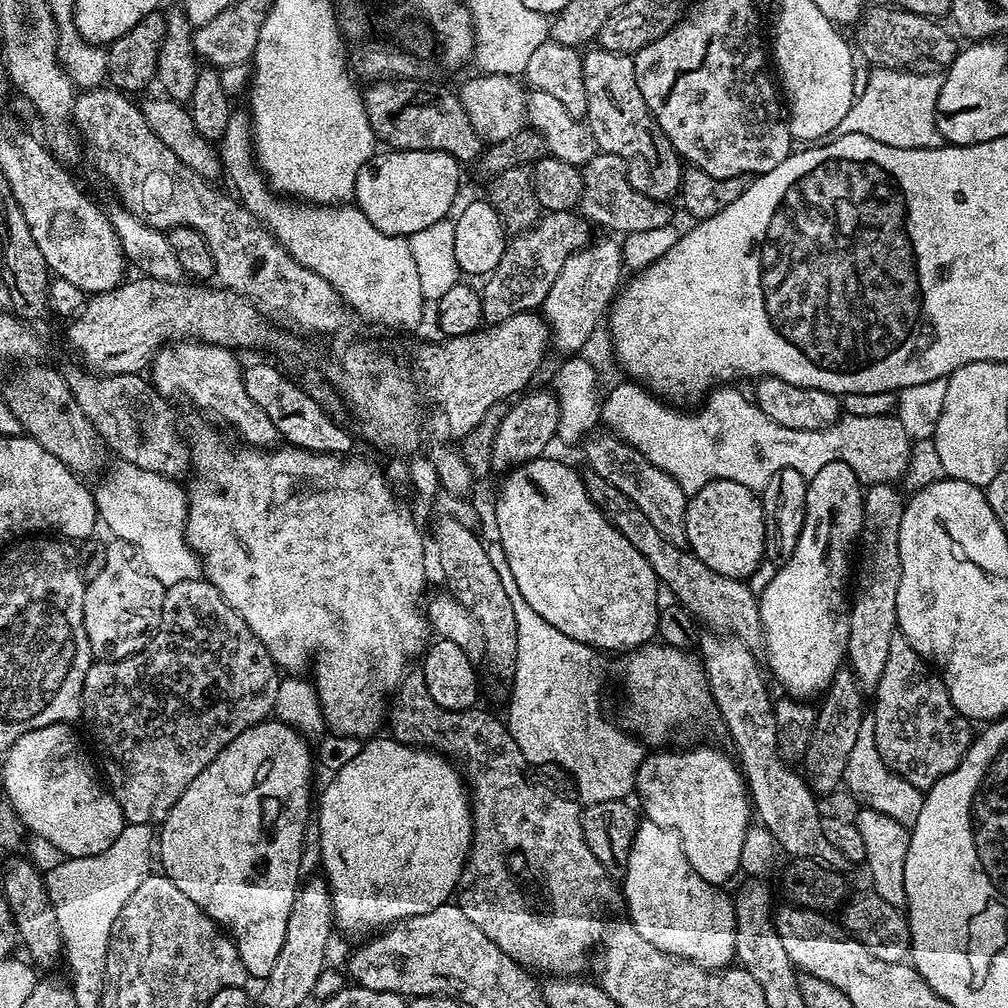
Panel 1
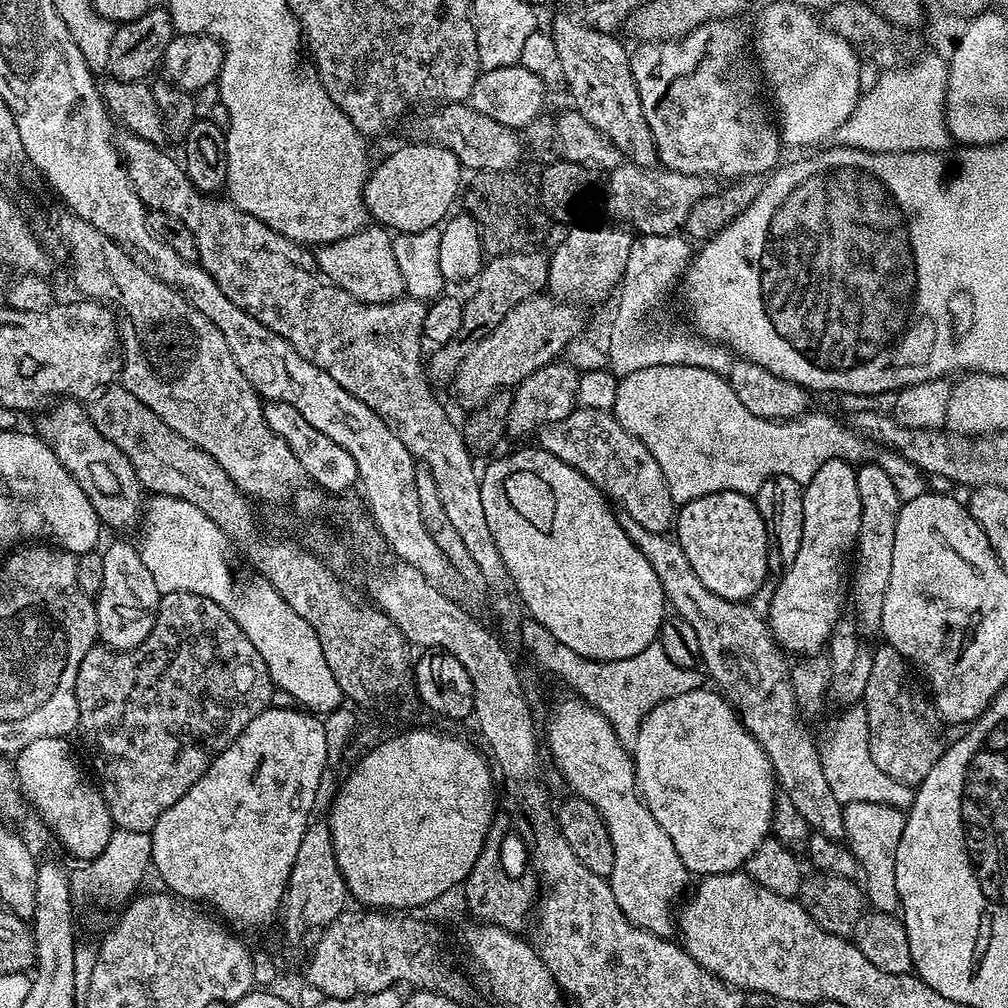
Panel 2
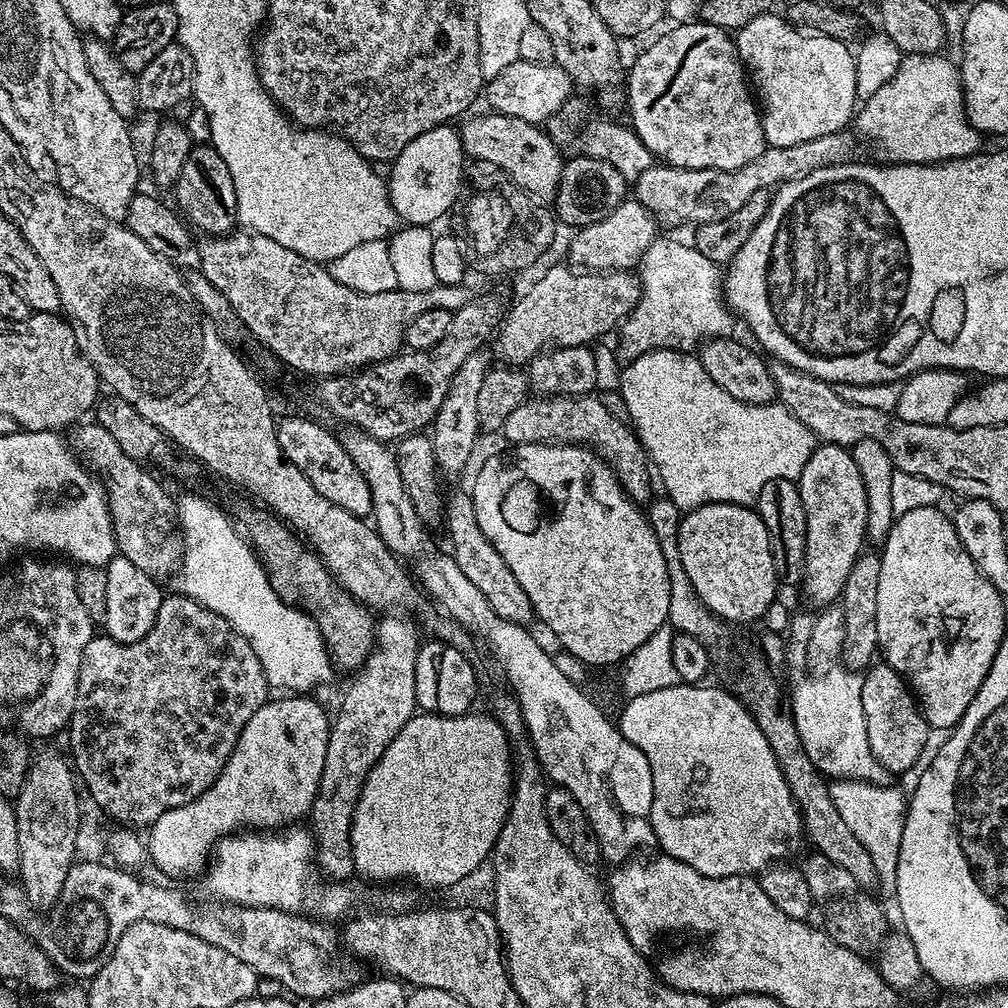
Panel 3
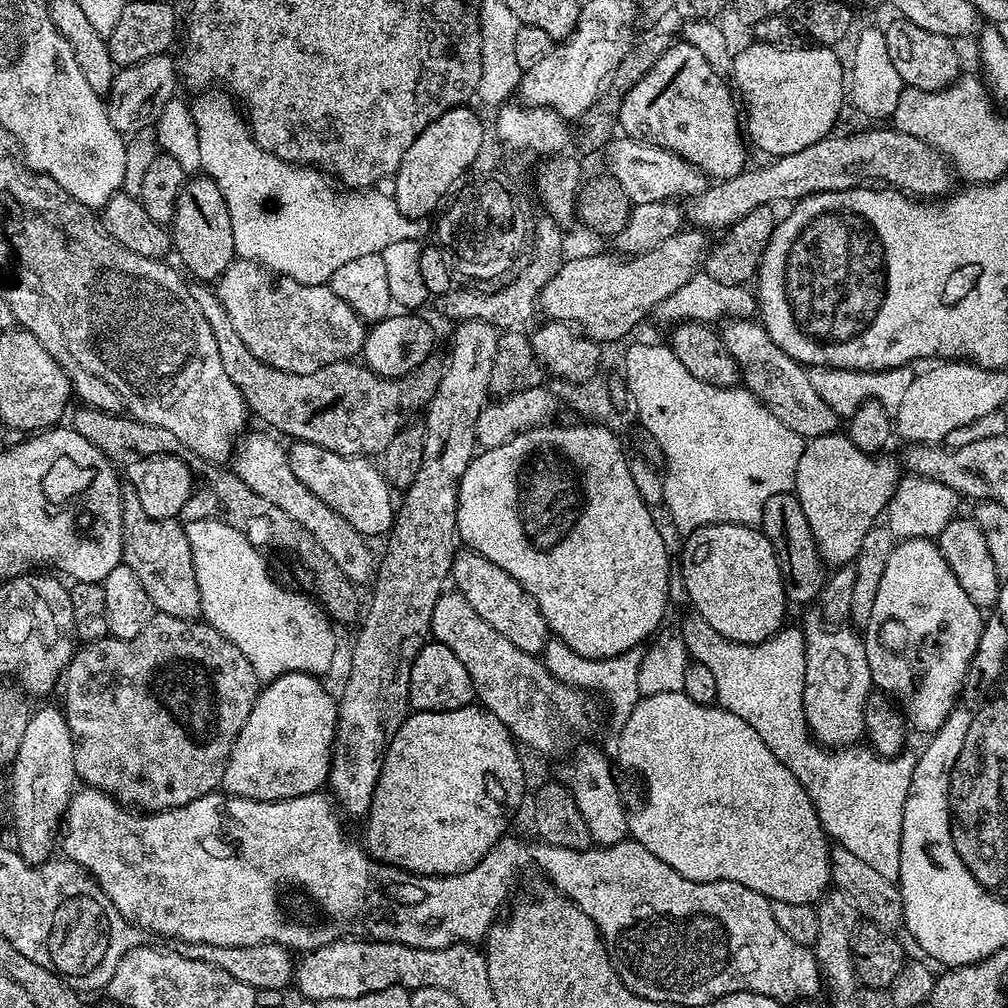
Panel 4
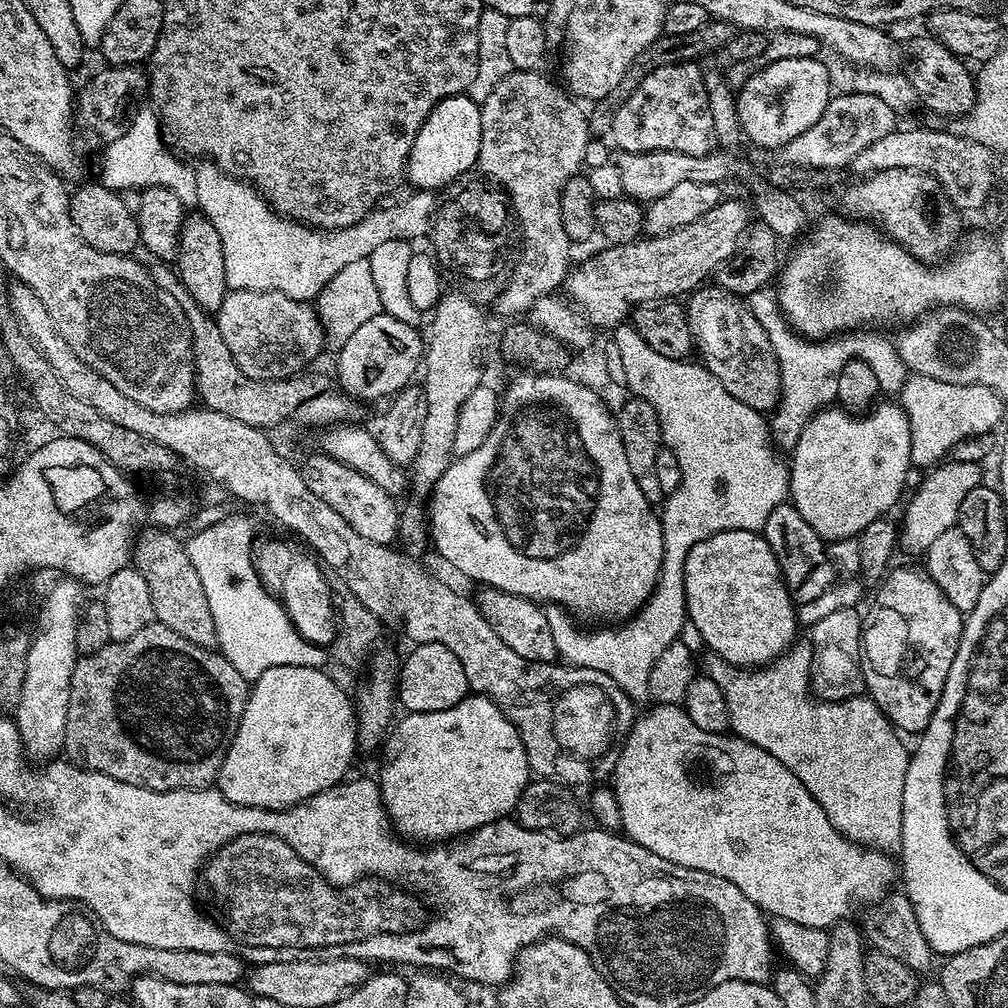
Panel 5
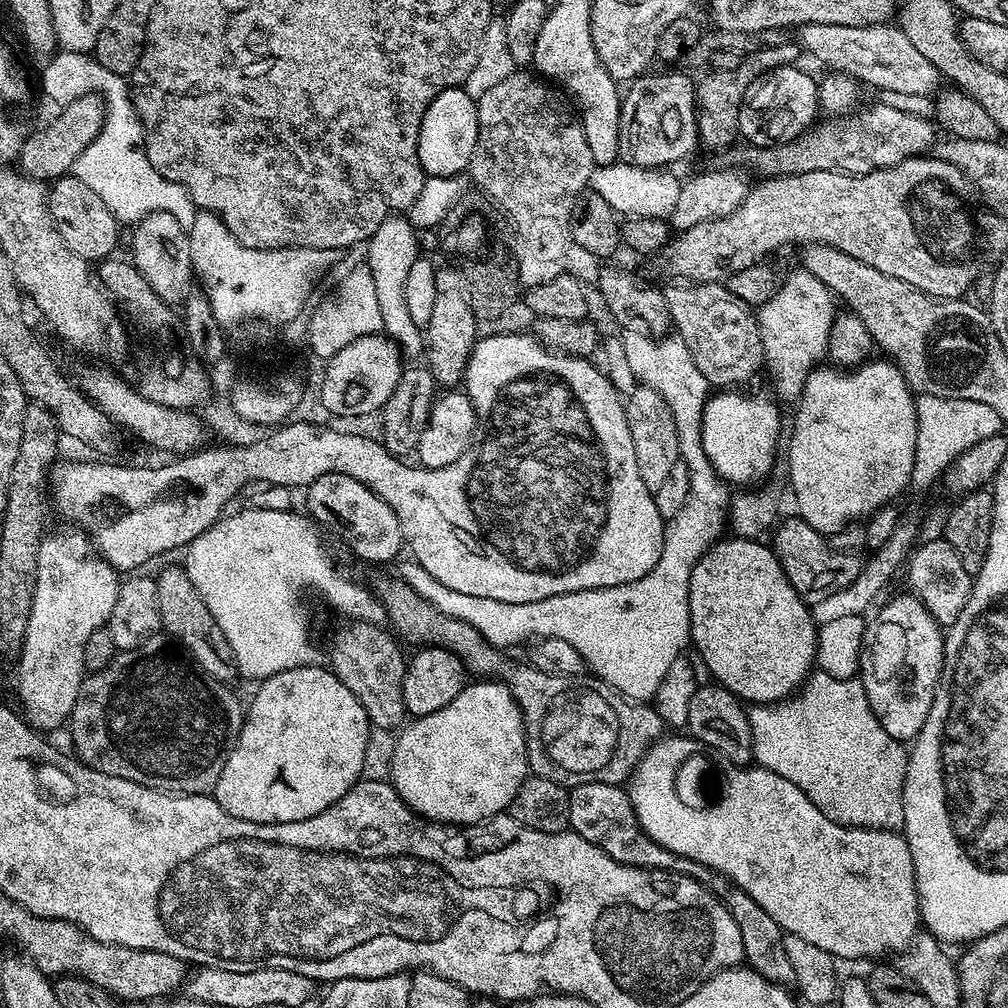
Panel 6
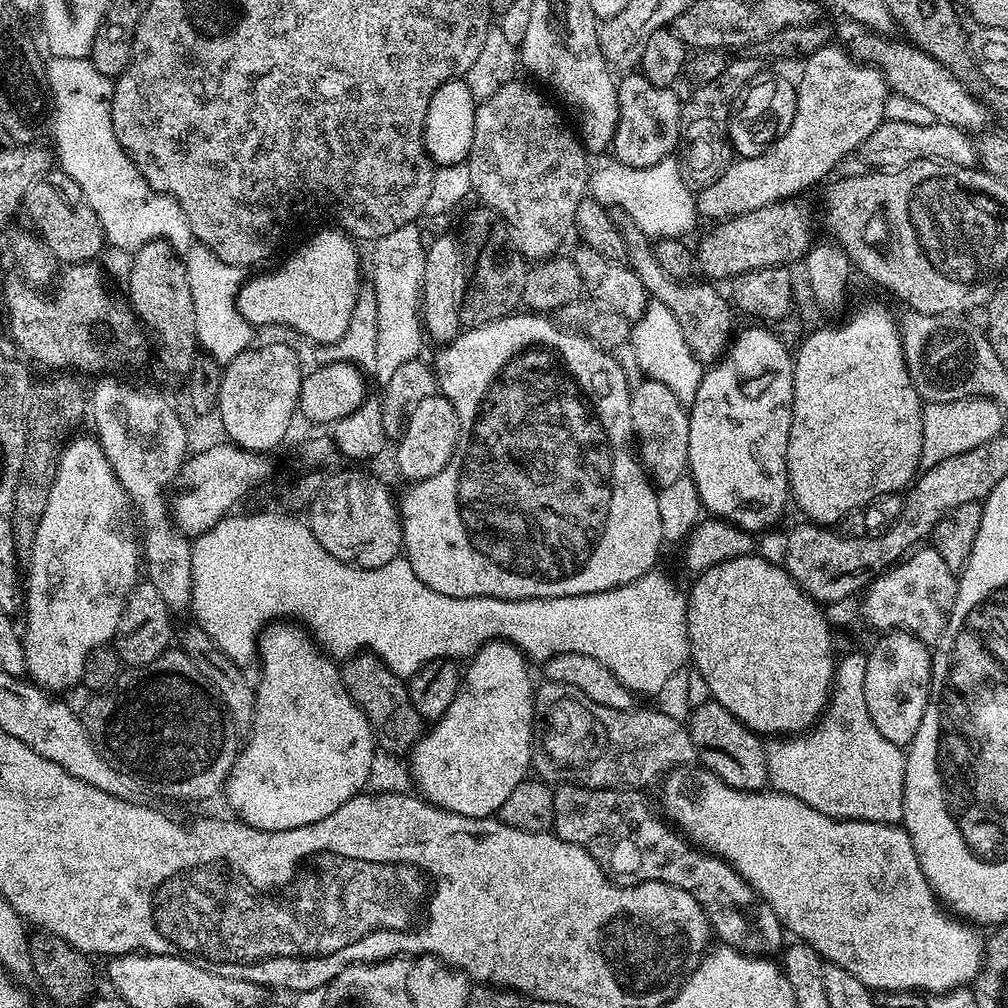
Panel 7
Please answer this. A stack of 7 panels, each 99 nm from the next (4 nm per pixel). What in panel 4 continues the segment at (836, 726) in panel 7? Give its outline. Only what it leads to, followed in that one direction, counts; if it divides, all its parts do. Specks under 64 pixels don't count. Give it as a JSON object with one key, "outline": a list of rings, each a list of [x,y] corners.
{"outline":[[[689,614],[678,624],[682,642],[686,642],[689,657],[695,663],[706,666],[714,674],[714,683],[718,686],[716,704],[730,714],[738,714],[746,726],[751,726],[758,733],[758,738],[770,746],[770,754],[802,782],[802,790],[810,794],[810,802],[820,819],[820,825],[829,837],[840,836],[839,843],[850,854],[862,858],[882,878],[899,881],[900,851],[902,850],[902,814],[914,778],[916,756],[911,751],[899,752],[896,756],[881,756],[871,747],[845,746],[829,750],[819,741],[813,739],[808,728],[806,714],[803,712],[803,679],[806,675],[806,644],[803,627],[785,626],[757,644],[739,644],[726,639],[706,618]]]}

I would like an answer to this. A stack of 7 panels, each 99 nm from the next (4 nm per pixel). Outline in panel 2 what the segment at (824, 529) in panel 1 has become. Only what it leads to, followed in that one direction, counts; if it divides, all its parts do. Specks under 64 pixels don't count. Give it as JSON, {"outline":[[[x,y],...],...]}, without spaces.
{"outline":[[[847,460],[822,462],[818,474],[803,485],[803,490],[802,546],[798,546],[794,566],[779,577],[777,584],[780,585],[766,611],[768,626],[777,644],[796,658],[823,653],[837,622],[842,619],[840,611],[850,596],[850,557],[856,546],[862,514],[856,468]]]}

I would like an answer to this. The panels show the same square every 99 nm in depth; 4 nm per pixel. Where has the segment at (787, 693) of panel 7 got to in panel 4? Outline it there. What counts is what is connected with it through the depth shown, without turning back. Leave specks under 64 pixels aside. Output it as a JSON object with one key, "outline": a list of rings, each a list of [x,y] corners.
{"outline":[[[729,522],[707,524],[687,533],[684,549],[680,552],[680,576],[684,579],[684,592],[693,604],[695,615],[706,618],[718,634],[739,644],[757,644],[770,638],[785,627],[784,583],[778,570],[778,562],[770,542],[759,527]]]}

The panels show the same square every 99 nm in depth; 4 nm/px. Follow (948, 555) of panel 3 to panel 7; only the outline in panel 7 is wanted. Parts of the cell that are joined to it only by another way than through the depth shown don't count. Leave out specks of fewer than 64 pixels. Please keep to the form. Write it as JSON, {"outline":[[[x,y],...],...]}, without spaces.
{"outline":[[[888,630],[872,652],[867,653],[866,678],[864,693],[866,694],[866,710],[870,714],[870,722],[878,726],[878,734],[886,738],[886,742],[894,742],[901,746],[911,744],[914,734],[918,734],[918,726],[922,726],[922,714],[926,714],[928,696],[932,693],[932,653],[929,645],[917,636],[903,630]]]}

